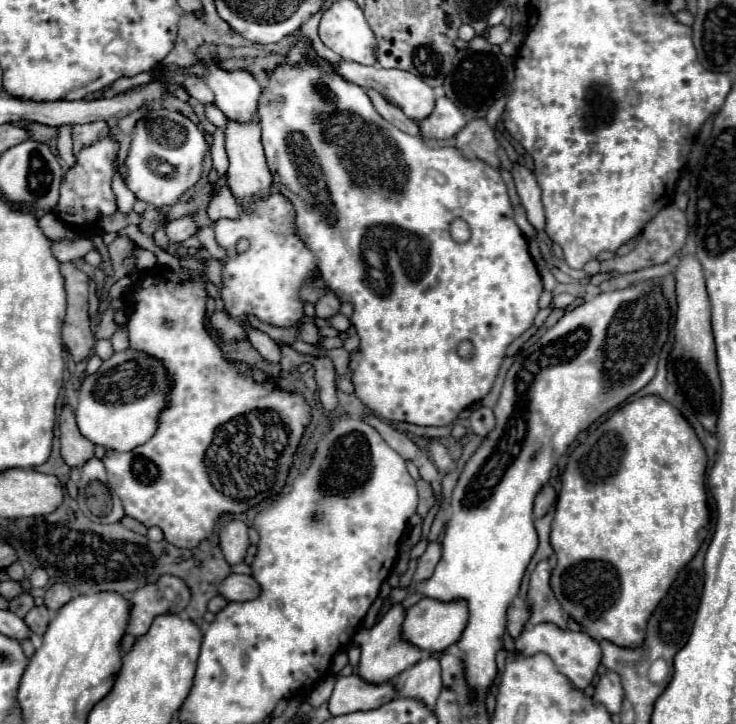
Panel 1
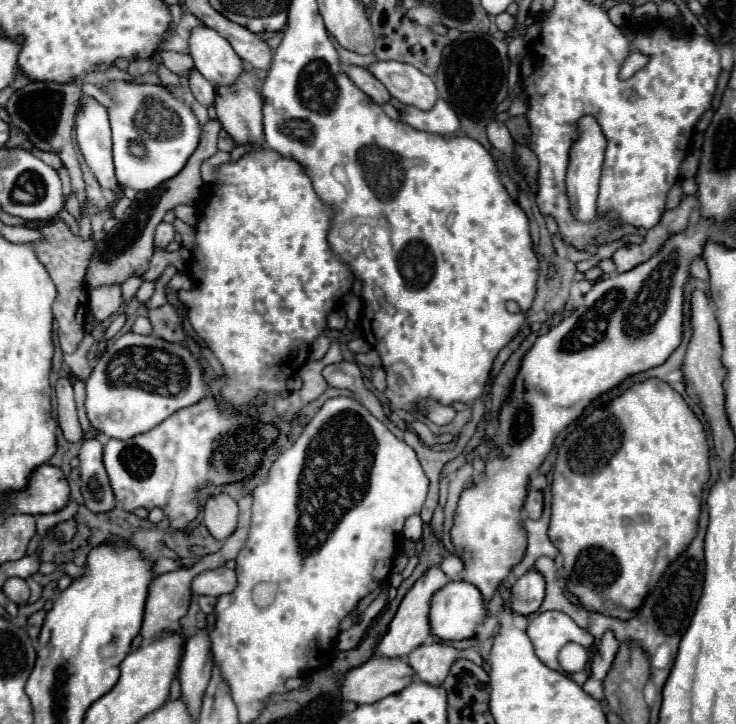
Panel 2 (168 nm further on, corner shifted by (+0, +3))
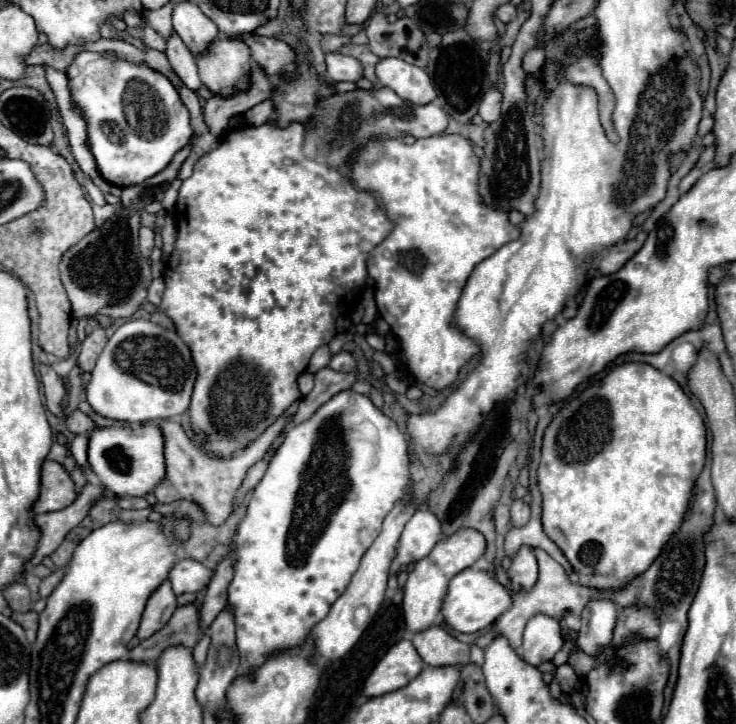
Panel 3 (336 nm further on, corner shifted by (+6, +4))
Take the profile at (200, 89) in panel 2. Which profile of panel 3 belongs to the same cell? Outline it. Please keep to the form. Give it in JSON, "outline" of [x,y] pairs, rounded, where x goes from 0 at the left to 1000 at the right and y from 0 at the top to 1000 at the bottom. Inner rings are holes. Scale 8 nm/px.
{"outline":[[[235,46],[230,54],[227,54],[227,81],[235,93],[235,98],[243,104],[243,109],[260,123],[260,126],[268,126],[276,115],[270,109],[270,98],[268,98],[268,87],[265,87],[265,79],[260,76],[260,70],[251,65],[251,59],[240,51],[240,46]]]}

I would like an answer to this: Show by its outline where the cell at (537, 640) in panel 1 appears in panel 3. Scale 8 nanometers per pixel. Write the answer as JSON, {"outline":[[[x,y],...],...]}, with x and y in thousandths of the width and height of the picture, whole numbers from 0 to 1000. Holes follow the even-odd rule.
{"outline":[[[724,849],[713,866],[711,891],[705,894],[705,905],[721,916],[735,919],[749,913],[757,899],[762,899],[768,883],[762,874],[762,863],[757,855],[746,849]]]}

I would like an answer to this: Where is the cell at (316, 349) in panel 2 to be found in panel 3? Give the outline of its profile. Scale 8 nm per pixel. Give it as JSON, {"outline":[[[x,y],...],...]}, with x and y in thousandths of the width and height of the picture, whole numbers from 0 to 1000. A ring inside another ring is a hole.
{"outline":[[[439,477],[439,479],[433,479],[433,482],[425,488],[417,512],[420,512],[420,515],[431,515],[436,507],[444,507],[447,499],[450,499],[450,485],[447,485],[444,477]]]}

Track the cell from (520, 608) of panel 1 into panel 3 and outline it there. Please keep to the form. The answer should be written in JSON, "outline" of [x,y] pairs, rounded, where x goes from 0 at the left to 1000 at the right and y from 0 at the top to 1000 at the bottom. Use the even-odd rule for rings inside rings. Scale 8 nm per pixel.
{"outline":[[[708,756],[708,761],[700,767],[689,789],[694,811],[700,816],[721,816],[730,805],[730,794],[732,794],[732,786],[730,786],[730,772],[724,767],[724,758]]]}

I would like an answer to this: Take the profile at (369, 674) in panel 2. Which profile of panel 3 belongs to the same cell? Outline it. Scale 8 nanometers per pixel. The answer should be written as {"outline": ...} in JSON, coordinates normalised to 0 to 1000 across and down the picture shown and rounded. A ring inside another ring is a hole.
{"outline":[[[545,883],[520,905],[520,910],[501,930],[499,941],[493,943],[493,960],[512,963],[539,954],[550,949],[558,938],[564,938],[572,930],[572,924],[575,916],[561,888]]]}

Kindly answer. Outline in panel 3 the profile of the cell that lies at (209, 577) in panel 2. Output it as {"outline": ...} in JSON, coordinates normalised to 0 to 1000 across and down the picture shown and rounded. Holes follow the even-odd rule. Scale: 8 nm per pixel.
{"outline":[[[246,772],[230,791],[230,802],[240,822],[246,819],[270,819],[287,802],[292,791],[270,775]]]}

